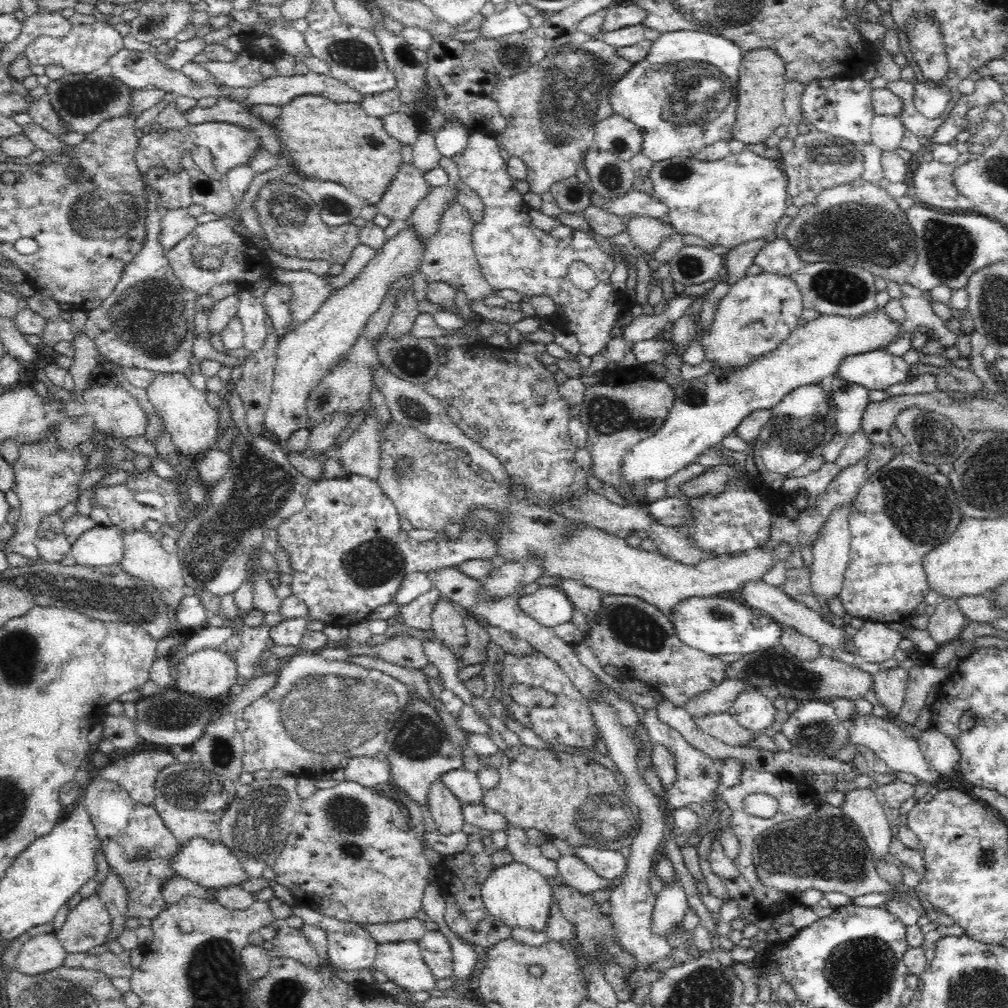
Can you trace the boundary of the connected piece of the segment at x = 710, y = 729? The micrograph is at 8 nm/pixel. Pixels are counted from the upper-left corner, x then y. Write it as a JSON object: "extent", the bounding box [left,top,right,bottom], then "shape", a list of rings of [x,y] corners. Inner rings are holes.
{"extent":[692,712,758,747],"shape":[[[728,712],[718,714],[698,714],[692,716],[694,722],[705,734],[729,744],[730,746],[750,747],[758,734],[738,724]]]}

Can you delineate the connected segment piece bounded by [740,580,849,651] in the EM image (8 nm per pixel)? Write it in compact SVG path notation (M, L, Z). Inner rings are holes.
M761 580L748 582L745 588L741 589L740 592L749 607L756 608L765 615L770 616L776 620L776 623L780 624L780 626L790 626L820 645L829 646L833 650L839 649L844 651L844 643L848 642L849 639L842 628L836 628L836 626L826 622L826 620L823 620L823 618L818 615L818 612L788 597L781 589L772 587L770 584L765 584L765 582Z

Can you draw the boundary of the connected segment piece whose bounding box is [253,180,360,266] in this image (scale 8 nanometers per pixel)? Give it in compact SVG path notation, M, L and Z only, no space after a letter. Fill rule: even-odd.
M282 181L265 182L254 200L254 214L262 226L271 248L286 256L306 260L328 260L345 266L355 246L360 244L359 228L349 223L329 226L321 220L319 207L306 191Z

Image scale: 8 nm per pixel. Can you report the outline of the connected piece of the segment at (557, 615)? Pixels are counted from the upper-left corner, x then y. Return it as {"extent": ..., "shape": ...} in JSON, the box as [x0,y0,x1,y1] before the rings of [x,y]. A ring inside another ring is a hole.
{"extent":[518,586,575,628],"shape":[[[540,586],[534,594],[520,596],[518,603],[523,612],[548,628],[571,622],[575,612],[569,597],[557,586]]]}

